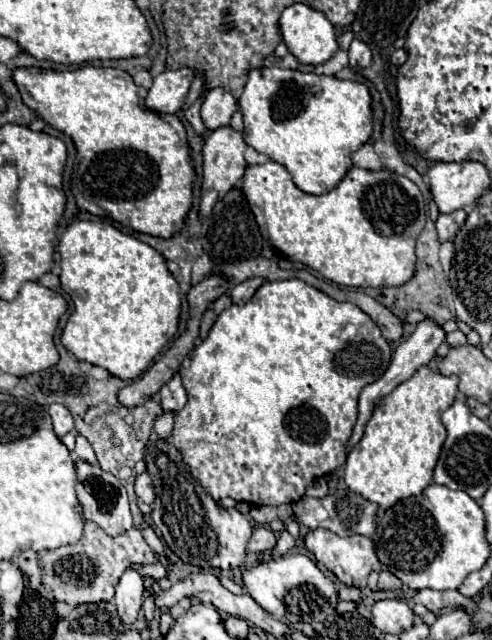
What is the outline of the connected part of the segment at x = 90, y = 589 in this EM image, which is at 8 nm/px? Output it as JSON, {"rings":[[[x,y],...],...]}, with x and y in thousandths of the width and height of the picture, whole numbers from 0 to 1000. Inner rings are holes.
{"rings":[[[191,816],[171,819],[171,834],[154,850],[126,853],[118,859],[85,859],[77,866],[81,866],[81,891],[85,891],[85,922],[102,928],[110,938],[130,941],[138,947],[224,941],[232,934],[232,922],[252,891],[268,884],[325,878],[325,866],[317,866],[297,850],[297,844],[289,841],[276,822],[228,841],[211,828],[203,828],[203,822],[195,822]]]}

